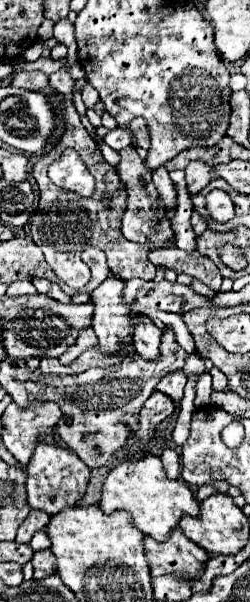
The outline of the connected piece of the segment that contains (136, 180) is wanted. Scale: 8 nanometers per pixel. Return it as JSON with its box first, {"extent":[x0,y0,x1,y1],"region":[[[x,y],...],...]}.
{"extent":[116,145,172,249],"region":[[[134,145],[120,149],[118,155],[120,155],[120,163],[116,165],[116,171],[118,171],[118,175],[124,181],[126,191],[128,191],[128,205],[126,205],[126,213],[122,217],[122,233],[130,241],[148,243],[152,249],[160,249],[172,237],[172,227],[170,227],[170,221],[166,219],[166,209],[160,203],[158,191],[152,183],[152,175],[144,167],[144,161],[138,157]]]}

